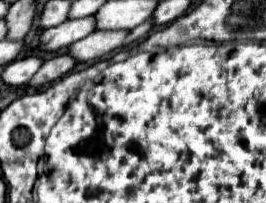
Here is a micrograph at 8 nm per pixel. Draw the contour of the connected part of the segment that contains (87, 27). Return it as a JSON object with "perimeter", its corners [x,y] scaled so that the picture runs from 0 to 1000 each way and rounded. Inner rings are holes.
{"perimeter":[[[316,84],[316,94],[278,94],[278,103],[241,103],[218,133],[188,133],[158,153],[150,172],[150,251],[218,251],[256,232],[263,212],[301,202],[308,182],[338,172],[353,153],[353,84]]]}

